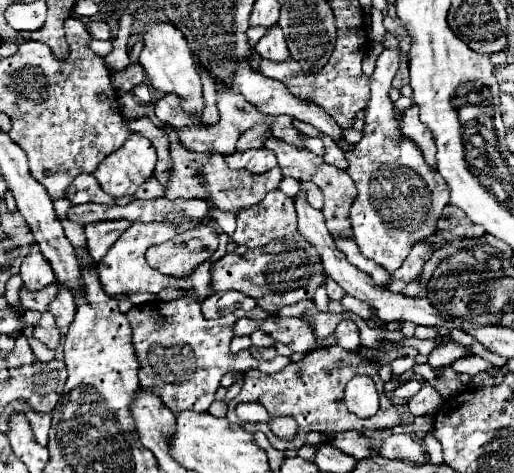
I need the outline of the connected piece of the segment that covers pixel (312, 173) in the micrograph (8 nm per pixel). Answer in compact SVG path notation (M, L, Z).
M266 137L264 143L268 149L272 149L278 157L278 165L284 173L284 177L294 177L298 181L314 181L322 191L324 191L324 219L326 219L326 227L332 235L352 235L352 229L348 225L348 207L352 205L352 199L356 197L356 187L352 183L352 179L346 175L346 171L336 169L332 165L326 165L316 153L312 153L310 149L302 149L302 147L292 147L290 143L276 139L276 137Z

